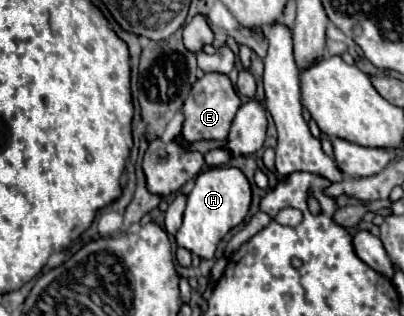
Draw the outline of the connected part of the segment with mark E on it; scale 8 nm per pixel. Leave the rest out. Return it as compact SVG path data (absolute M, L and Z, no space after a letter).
M210 72L204 74L192 88L188 100L184 102L184 128L182 128L182 136L188 142L196 142L196 140L224 140L228 136L230 124L240 108L240 98L230 82L228 76L220 76L218 72Z

